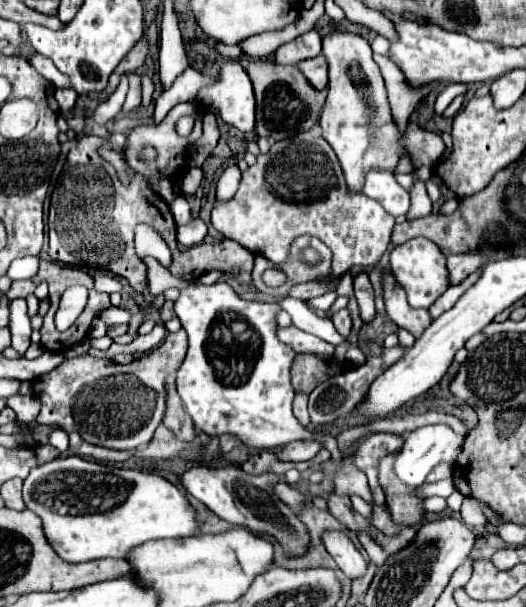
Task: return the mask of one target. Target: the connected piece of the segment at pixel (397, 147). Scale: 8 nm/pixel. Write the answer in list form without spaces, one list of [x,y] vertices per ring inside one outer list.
[[[349,31],[329,33],[323,39],[323,55],[329,65],[329,95],[321,115],[321,129],[323,139],[333,147],[341,163],[349,193],[361,191],[361,183],[365,183],[365,173],[369,173],[369,169],[395,171],[403,155],[411,159],[413,169],[423,165],[431,167],[443,157],[445,143],[441,135],[419,129],[411,121],[407,123],[405,133],[397,129],[381,71],[371,57],[369,43],[361,35]]]

